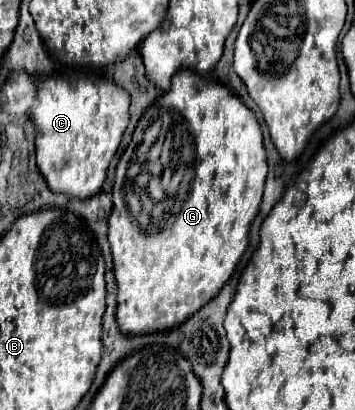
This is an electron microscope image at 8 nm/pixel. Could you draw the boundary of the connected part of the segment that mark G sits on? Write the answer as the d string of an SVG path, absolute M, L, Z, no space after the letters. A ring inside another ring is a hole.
M178 71L172 89L146 111L140 123L148 123L148 129L142 135L134 131L132 145L120 159L126 175L122 179L122 171L116 171L120 179L114 181L114 207L108 219L118 281L116 315L124 335L178 327L218 295L248 247L250 225L260 211L268 173L264 137L254 113L226 85L202 81L196 73ZM146 137L174 137L172 213L128 211L128 181L136 181L132 159Z

